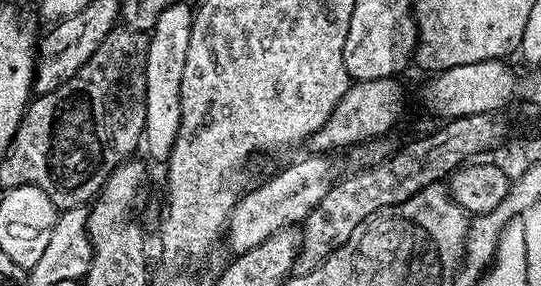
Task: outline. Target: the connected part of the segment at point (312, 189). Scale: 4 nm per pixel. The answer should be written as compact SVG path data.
M328 155L307 156L278 170L269 181L262 182L257 189L250 190L245 197L243 194L237 200L226 230L226 245L233 254L245 253L258 247L258 243L266 243L274 231L299 226L308 218L310 211L322 203L326 191L330 191L334 183L333 158Z

